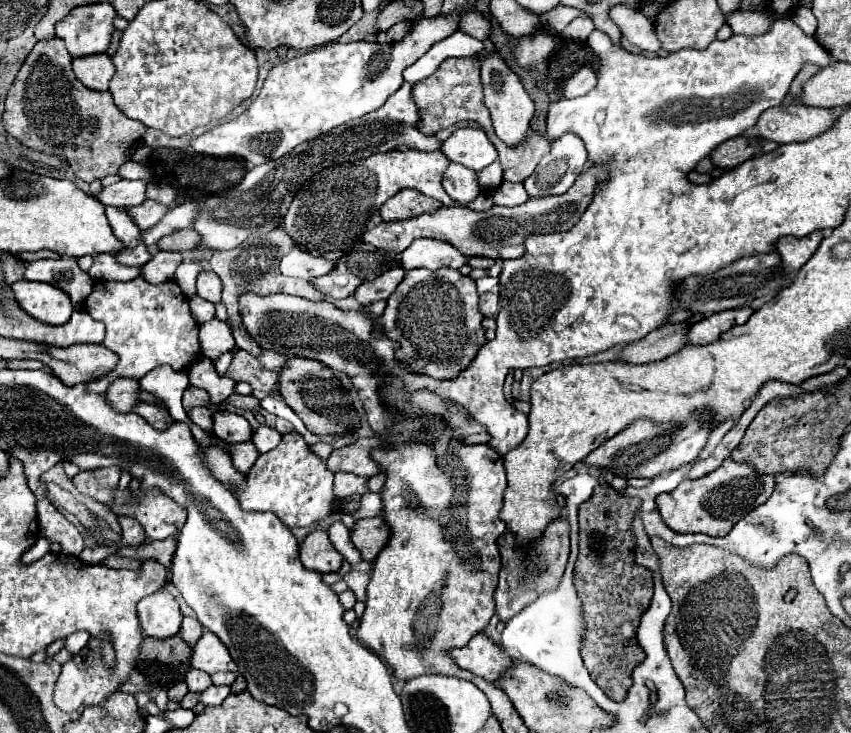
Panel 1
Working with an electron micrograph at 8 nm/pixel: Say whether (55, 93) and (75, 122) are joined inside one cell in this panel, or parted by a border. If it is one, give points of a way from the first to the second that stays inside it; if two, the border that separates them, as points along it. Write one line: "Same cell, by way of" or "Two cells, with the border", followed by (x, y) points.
Same cell, by way of (63, 109)

